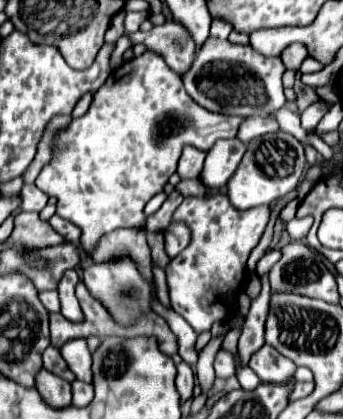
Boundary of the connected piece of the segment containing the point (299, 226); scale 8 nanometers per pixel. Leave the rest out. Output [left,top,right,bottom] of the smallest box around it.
[288,216,314,240]

